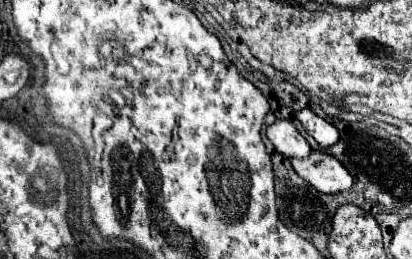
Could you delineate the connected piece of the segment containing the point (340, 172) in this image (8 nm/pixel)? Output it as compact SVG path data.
M312 151L308 159L290 159L294 171L320 193L350 191L354 181L338 159L324 151Z

